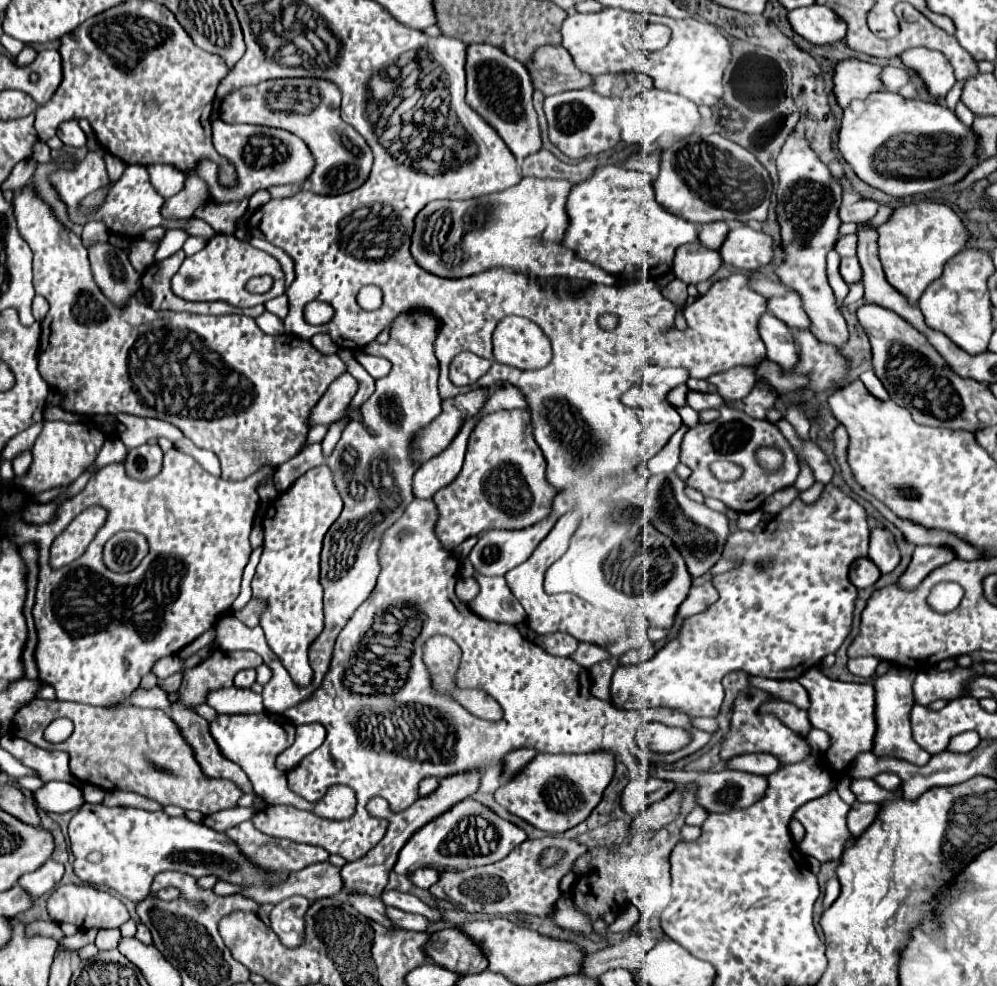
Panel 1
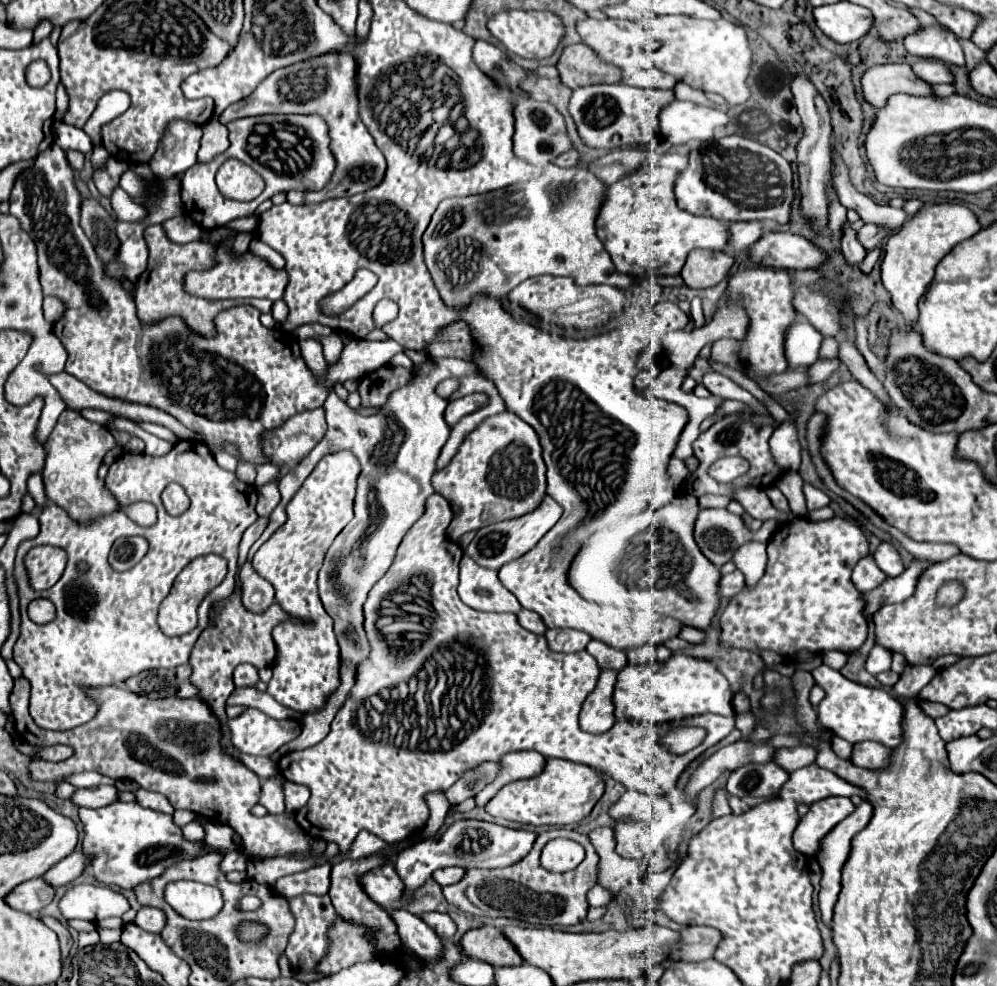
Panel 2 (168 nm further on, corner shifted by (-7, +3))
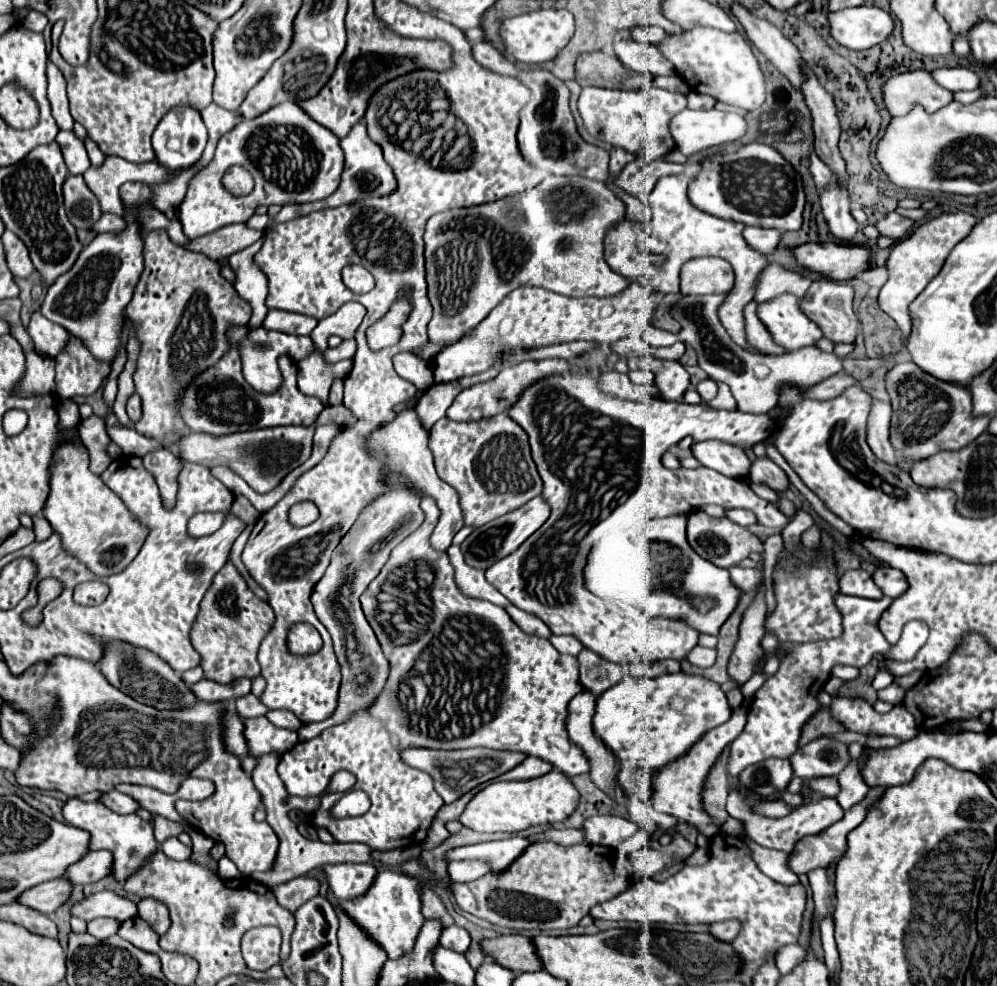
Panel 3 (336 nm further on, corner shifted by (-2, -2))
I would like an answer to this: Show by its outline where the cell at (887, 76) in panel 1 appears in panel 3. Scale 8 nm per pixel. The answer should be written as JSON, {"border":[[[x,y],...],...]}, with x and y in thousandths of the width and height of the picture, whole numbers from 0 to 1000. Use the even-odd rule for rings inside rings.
{"border":[[[956,68],[956,70],[938,70],[936,78],[942,86],[948,86],[952,92],[970,92],[980,90],[984,86],[982,76],[972,68]]]}

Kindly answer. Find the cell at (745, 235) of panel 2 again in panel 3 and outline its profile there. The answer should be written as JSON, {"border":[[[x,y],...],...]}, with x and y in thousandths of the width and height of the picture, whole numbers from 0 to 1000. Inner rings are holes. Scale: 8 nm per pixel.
{"border":[[[747,230],[745,240],[747,244],[753,248],[753,253],[759,253],[761,257],[777,257],[781,242],[783,242],[783,234],[779,232],[765,232],[765,230]]]}

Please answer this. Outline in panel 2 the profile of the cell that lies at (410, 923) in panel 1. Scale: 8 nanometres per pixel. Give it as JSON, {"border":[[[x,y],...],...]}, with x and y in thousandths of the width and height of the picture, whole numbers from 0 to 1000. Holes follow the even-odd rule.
{"border":[[[425,925],[421,929],[431,941],[435,941],[435,945],[441,949],[441,951],[447,951],[451,953],[455,947],[457,947],[457,937],[453,935],[453,931],[449,927],[443,927],[443,925]]]}

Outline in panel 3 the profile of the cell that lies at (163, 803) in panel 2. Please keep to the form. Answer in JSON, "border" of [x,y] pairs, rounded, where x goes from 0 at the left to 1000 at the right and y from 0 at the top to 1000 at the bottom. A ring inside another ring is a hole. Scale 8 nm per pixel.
{"border":[[[155,827],[153,839],[155,839],[155,851],[157,851],[157,855],[163,855],[165,851],[178,849],[180,845],[184,845],[184,837],[182,835],[178,837],[176,833],[170,833],[170,831],[159,829],[159,827]]]}

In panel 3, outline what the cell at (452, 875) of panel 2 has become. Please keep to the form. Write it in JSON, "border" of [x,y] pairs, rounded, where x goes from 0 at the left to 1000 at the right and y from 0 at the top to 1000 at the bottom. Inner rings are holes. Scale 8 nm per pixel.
{"border":[[[452,873],[450,875],[450,891],[454,896],[470,896],[474,891],[484,889],[486,885],[490,885],[492,879],[488,873]]]}

